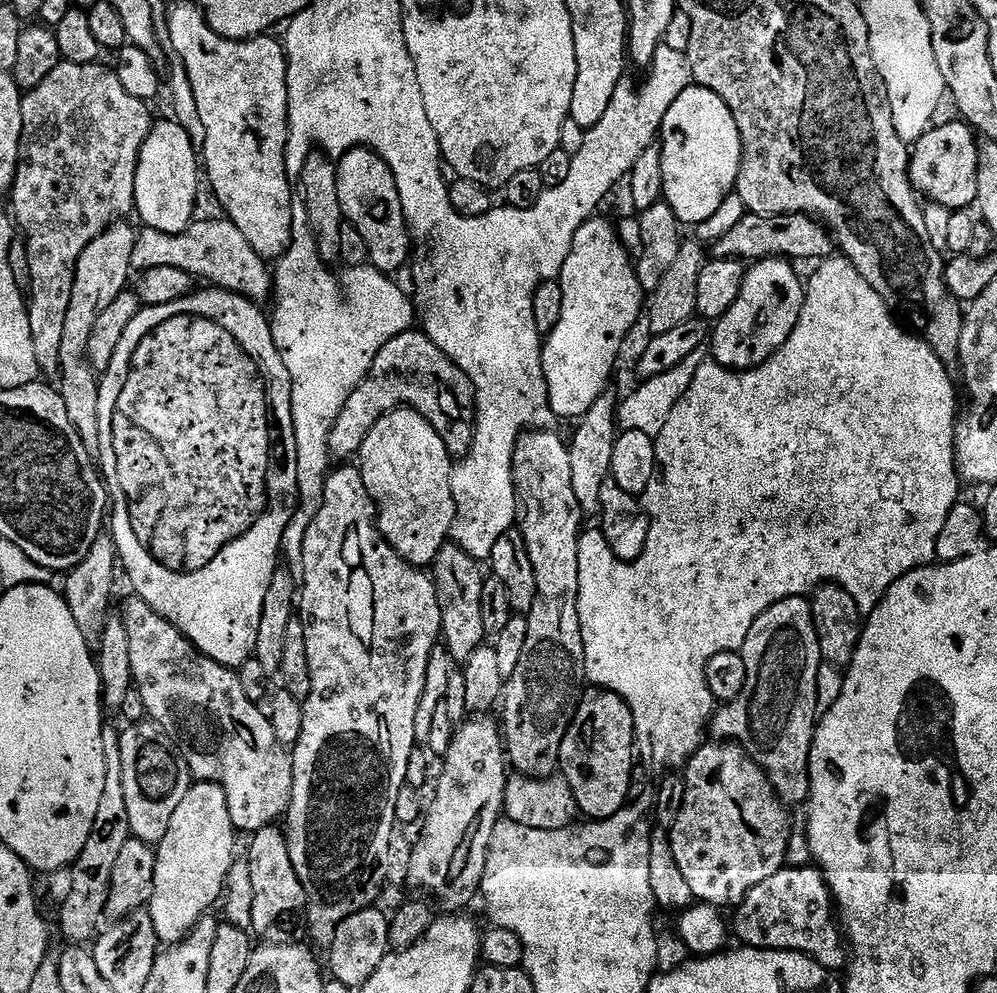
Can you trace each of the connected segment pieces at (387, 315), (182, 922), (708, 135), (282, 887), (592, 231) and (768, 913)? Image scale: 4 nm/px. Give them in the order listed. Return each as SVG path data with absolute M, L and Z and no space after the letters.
M296 198L292 201L292 244L284 251L284 255L274 264L274 301L272 312L270 308L270 319L272 321L272 333L274 334L274 346L278 346L278 354L282 354L282 362L286 364L286 370L289 371L290 382L292 383L292 409L294 410L294 443L298 445L298 490L296 491L296 501L292 517L288 519L286 526L286 534L282 538L282 560L284 560L289 569L299 569L302 562L302 542L306 542L306 530L310 530L310 522L314 522L314 514L318 514L318 510L322 506L322 498L324 497L324 482L330 475L330 467L328 468L328 460L330 461L330 453L328 451L328 443L330 442L330 430L334 430L334 422L338 418L338 414L342 412L342 406L346 404L346 398L350 398L350 394L356 387L366 378L366 374L370 370L370 366L374 362L374 358L378 354L378 350L382 350L382 346L386 346L386 342L390 342L390 338L398 338L398 334L413 331L416 320L416 312L412 309L412 304L408 301L408 296L395 284L393 277L386 272L380 272L371 264L362 264L358 268L348 268L344 276L344 289L340 292L340 284L331 276L329 265L320 259L316 244L312 240L312 234L308 231L308 219L306 218L306 206L304 201Z
M207 782L193 783L186 798L182 798L178 805L178 810L174 810L174 818L170 818L170 830L166 830L166 838L162 838L156 848L154 890L146 905L146 911L154 922L156 938L161 945L171 946L185 940L194 930L196 923L213 911L216 899L219 901L225 895L225 884L236 856L236 836L238 837L238 830L232 825L222 786Z
M689 86L674 98L670 110L666 110L658 143L662 158L663 203L674 210L681 225L706 222L706 218L722 206L724 197L733 195L740 169L742 142L730 106L726 106L714 90Z
M269 826L251 833L246 861L249 864L251 885L254 888L253 926L251 931L257 937L272 932L287 916L292 916L303 909L304 890L300 886L288 850L288 838L285 829L280 826Z
M597 214L588 220L574 234L574 242L566 262L558 277L562 286L562 318L558 326L543 341L544 377L548 387L548 404L552 413L561 421L582 417L594 402L609 387L608 379L616 368L616 359L620 356L620 347L624 339L632 332L636 319L641 319L646 308L646 293L638 282L638 274L633 257L628 255L619 238L617 225L603 220Z
M815 866L780 868L778 874L766 878L766 882L758 882L758 886L754 886L754 890L750 890L750 894L746 894L746 898L742 898L742 902L735 905L734 912L736 917L730 920L730 924L741 945L750 948L773 948L779 952L801 952L803 956L810 957L833 974L839 973L839 968L841 971L845 967L846 948L842 943L842 928L838 923L832 891L820 869Z

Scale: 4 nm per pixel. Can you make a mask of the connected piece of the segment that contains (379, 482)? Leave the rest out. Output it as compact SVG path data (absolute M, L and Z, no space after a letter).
M395 408L388 412L362 442L358 467L378 517L380 535L407 564L431 566L436 561L438 550L449 543L452 519L448 517L448 500L452 496L450 478L453 463L454 457L446 450L446 442L438 438L438 430L434 430L434 426L430 426L430 422L426 422L426 418L413 408Z

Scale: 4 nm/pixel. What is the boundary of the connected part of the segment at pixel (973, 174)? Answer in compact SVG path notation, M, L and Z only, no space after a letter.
M960 118L939 124L929 127L919 142L911 145L908 178L925 201L951 210L971 209L978 198L977 133Z

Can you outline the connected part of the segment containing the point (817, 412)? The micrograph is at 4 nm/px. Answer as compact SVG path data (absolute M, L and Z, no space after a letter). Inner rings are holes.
M836 254L827 260L821 260L815 265L815 268L816 273L810 278L807 277L806 280L804 305L802 306L802 314L798 318L798 326L794 326L790 338L786 338L784 345L763 366L751 368L745 372L735 372L732 368L724 368L721 364L717 364L711 358L706 359L705 349L701 347L694 350L685 361L678 363L678 366L674 366L672 370L667 370L664 374L659 374L657 377L637 383L637 388L625 400L623 397L616 409L616 418L619 427L623 431L638 430L642 434L655 438L656 467L658 471L656 477L650 482L650 486L646 486L642 497L644 515L648 518L648 537L638 559L631 562L620 560L614 554L614 550L610 550L603 532L599 530L593 530L593 532L588 532L588 530L581 531L580 545L578 546L578 622L582 626L584 674L589 685L597 684L595 686L597 689L613 692L615 696L621 696L626 702L626 706L630 706L630 714L634 718L635 743L638 745L639 751L641 748L646 755L652 756L653 762L660 768L674 763L675 760L687 761L692 753L701 747L702 739L700 740L700 735L706 732L706 729L709 727L714 715L714 709L718 704L710 694L710 686L706 686L706 666L710 662L710 658L714 658L714 654L740 652L744 647L746 638L750 634L750 626L754 626L754 622L763 612L770 610L770 606L774 606L791 596L807 597L809 593L819 588L825 582L844 588L846 594L850 594L854 598L854 602L861 614L872 612L878 607L882 597L890 590L890 586L894 586L894 582L898 582L898 578L902 578L908 572L913 572L916 568L923 568L936 560L936 543L938 542L938 534L942 532L942 522L946 522L950 510L961 499L960 488L962 489L962 481L960 473L956 470L958 408L956 412L956 388L952 385L951 378L948 377L951 376L950 370L941 362L938 354L934 354L934 350L927 342L901 327L896 317L888 311L886 302L882 302L882 298L874 290L874 286L870 286L870 282L866 282L866 278L862 278L862 274L858 274L856 267L850 261L844 259L843 255Z

